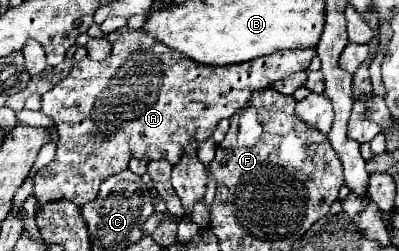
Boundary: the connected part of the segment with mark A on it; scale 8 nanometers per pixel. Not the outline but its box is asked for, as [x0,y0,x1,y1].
[32,29,316,207]

